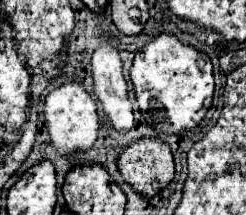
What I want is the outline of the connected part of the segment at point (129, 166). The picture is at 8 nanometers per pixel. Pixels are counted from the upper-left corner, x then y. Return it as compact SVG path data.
M139 138L125 146L119 156L119 170L125 182L143 196L155 196L173 180L173 154L169 144L157 138Z

